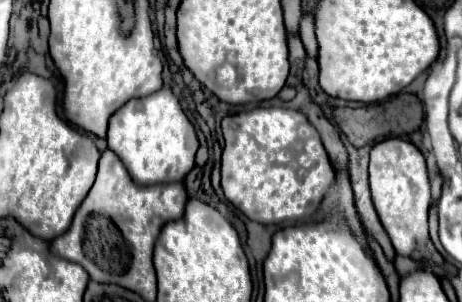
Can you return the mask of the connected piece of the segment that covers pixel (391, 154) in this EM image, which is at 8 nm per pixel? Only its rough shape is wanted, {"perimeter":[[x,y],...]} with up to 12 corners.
{"perimeter":[[409,140],[371,148],[369,184],[397,254],[429,240],[423,154]]}

